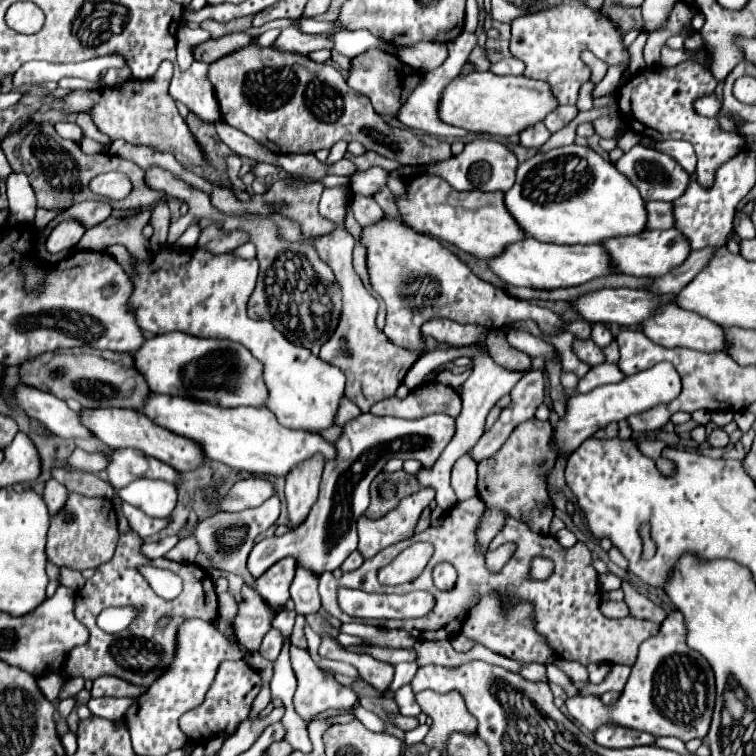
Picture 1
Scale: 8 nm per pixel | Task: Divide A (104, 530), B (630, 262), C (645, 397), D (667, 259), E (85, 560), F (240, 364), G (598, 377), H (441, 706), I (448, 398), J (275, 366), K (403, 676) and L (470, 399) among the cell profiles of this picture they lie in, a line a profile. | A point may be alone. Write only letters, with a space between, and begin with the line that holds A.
A E
B D
C
F
G
H
I
J
K
L

